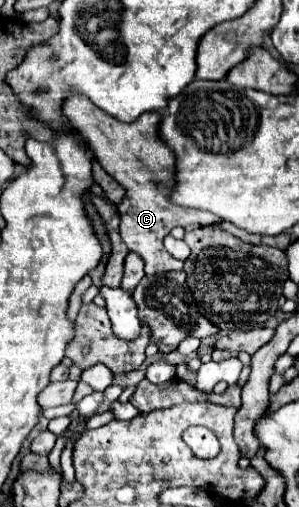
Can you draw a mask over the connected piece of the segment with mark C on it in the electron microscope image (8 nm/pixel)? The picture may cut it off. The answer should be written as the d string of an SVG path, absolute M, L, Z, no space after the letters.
M69 97L65 101L63 113L69 117L71 125L83 133L87 139L91 151L99 159L101 167L117 179L125 187L125 197L117 205L121 215L121 237L125 239L127 247L135 251L145 261L145 273L165 273L173 269L183 269L183 261L173 259L167 249L163 247L165 235L177 225L219 225L223 223L217 215L209 211L199 209L187 209L181 205L171 203L169 195L173 191L175 181L175 153L171 147L167 147L159 137L159 123L161 113L147 113L141 115L135 123L121 123L109 115L105 115L101 109L93 107L89 99Z

